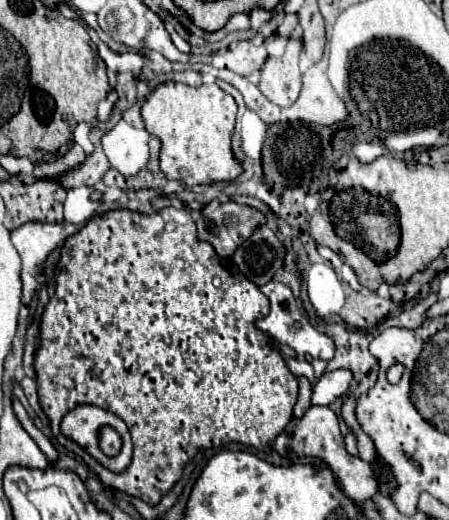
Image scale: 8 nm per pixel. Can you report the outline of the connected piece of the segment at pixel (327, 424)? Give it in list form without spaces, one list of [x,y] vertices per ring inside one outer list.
[[[310,406],[310,410],[306,410],[302,418],[292,418],[288,426],[276,436],[274,448],[278,450],[280,456],[292,458],[292,460],[304,458],[304,456],[320,458],[322,462],[326,462],[326,466],[334,470],[334,474],[338,474],[338,482],[342,490],[346,490],[346,494],[350,494],[350,498],[358,502],[372,500],[372,496],[376,494],[376,480],[374,480],[370,464],[358,456],[348,454],[344,436],[340,434],[338,416],[328,406]]]

